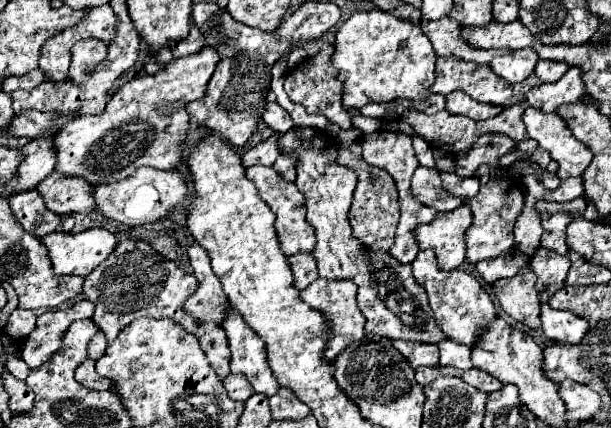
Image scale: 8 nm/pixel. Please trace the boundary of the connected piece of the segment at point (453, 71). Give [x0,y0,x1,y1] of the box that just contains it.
[431,57,511,105]

